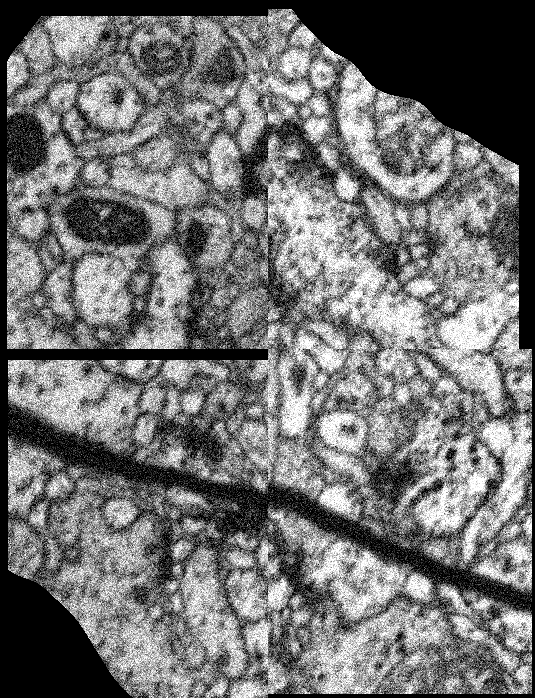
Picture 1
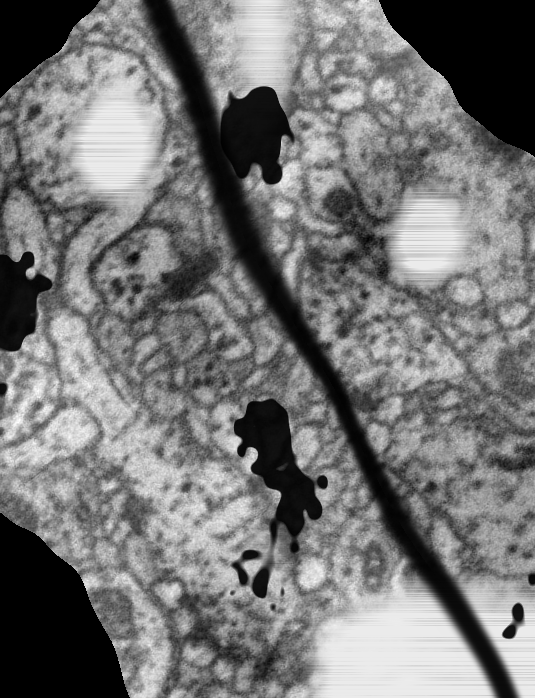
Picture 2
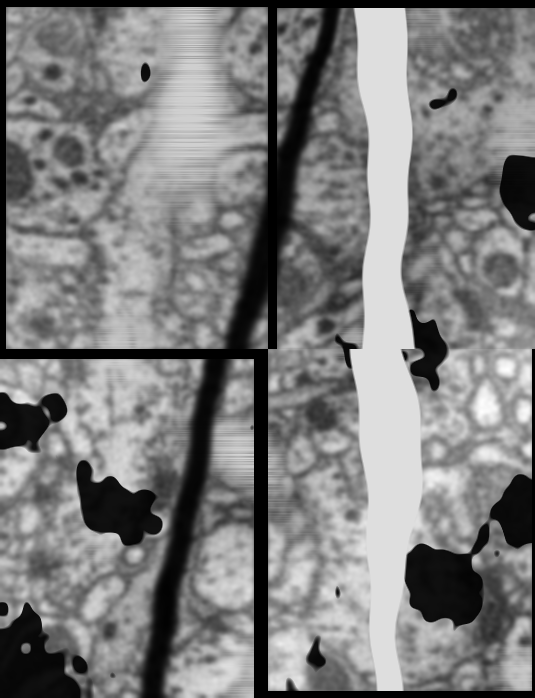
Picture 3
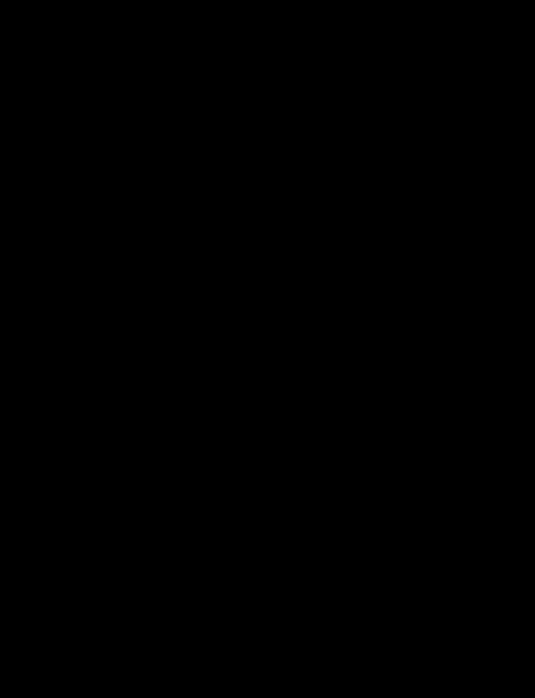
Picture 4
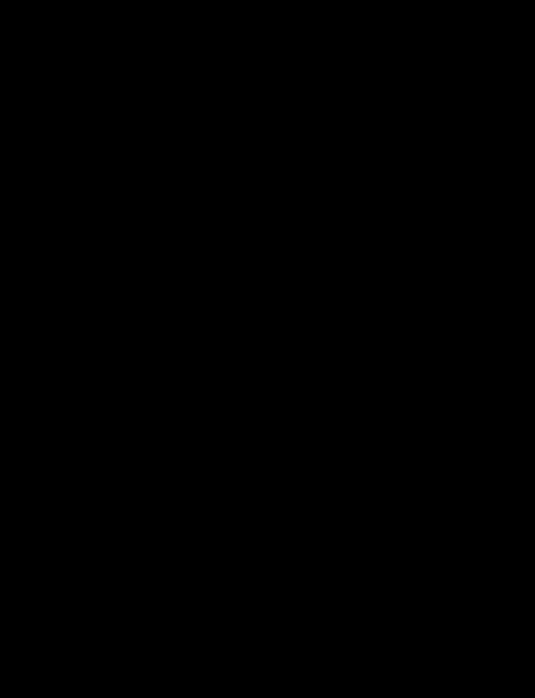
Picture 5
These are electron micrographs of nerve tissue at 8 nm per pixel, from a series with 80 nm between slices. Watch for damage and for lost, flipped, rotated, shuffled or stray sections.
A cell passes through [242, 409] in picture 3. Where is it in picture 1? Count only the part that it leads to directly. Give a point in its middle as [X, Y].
[252, 435]

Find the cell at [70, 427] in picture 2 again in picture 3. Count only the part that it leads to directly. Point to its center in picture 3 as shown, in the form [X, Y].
[34, 249]

